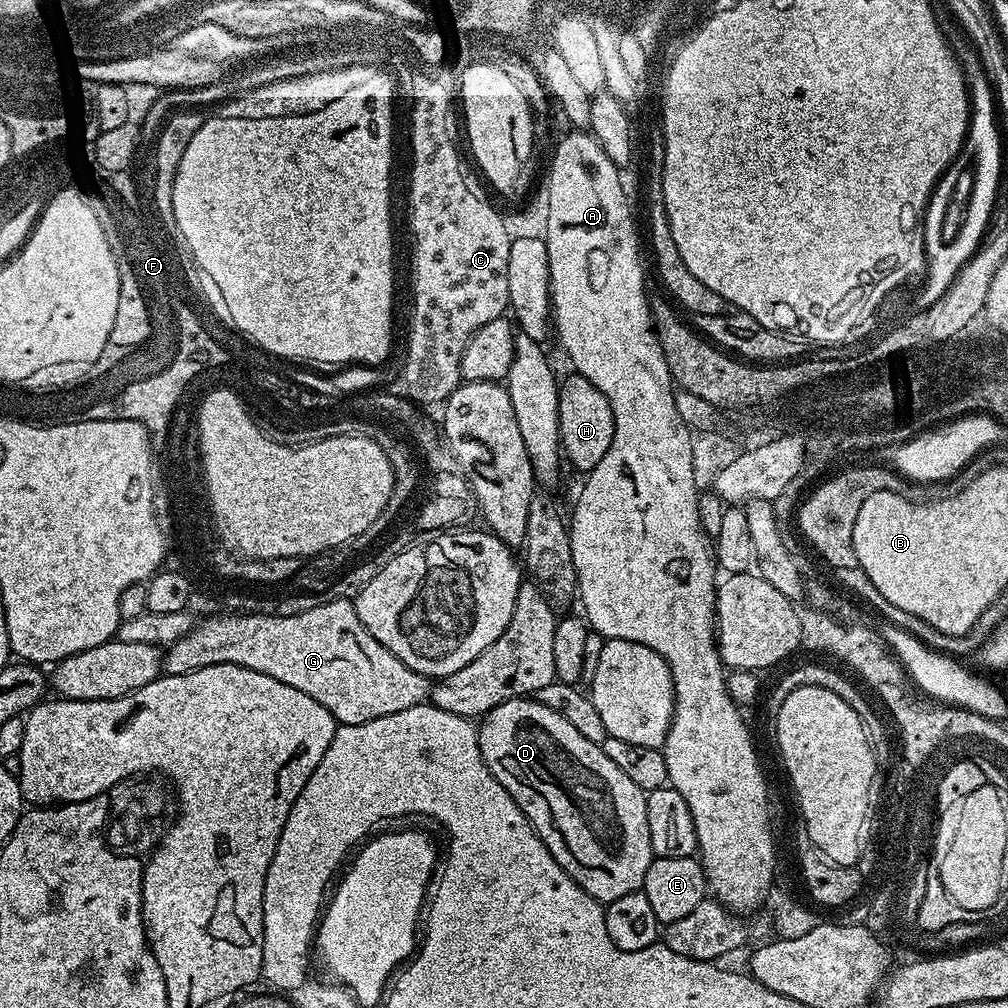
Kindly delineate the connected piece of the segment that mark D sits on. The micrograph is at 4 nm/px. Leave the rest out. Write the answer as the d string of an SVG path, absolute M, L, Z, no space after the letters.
M534 698L507 700L494 706L494 710L487 712L479 721L476 737L480 753L490 774L494 774L494 778L498 778L498 782L510 794L510 798L514 798L514 802L522 810L522 814L532 824L533 830L542 838L546 850L550 850L550 854L554 854L554 862L558 862L558 866L562 866L562 870L566 870L566 874L570 874L570 878L574 878L574 882L578 882L578 886L582 886L582 890L586 890L586 894L590 894L595 900L606 906L610 902L614 902L614 898L622 898L626 894L643 889L646 870L650 870L654 859L650 842L650 822L646 822L648 798L641 788L634 786L634 782L630 782L630 778L626 778L626 774L622 774L622 770L618 770L618 766L614 766L614 762L610 762L610 758L606 758L601 745L590 742L590 738L584 737L574 725L566 722L566 718L562 718L562 714L558 714L558 710L550 710L550 706L542 706L542 702L538 702Z

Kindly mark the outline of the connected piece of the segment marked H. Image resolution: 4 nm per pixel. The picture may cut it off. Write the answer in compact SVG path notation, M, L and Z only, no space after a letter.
M571 374L559 381L558 414L560 415L560 446L563 455L581 474L587 474L606 458L606 450L614 442L616 419L610 410L610 402L590 378Z

